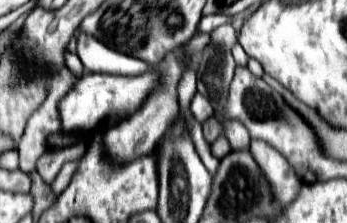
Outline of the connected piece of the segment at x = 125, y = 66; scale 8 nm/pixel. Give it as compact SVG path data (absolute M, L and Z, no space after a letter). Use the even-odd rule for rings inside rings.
M79 34L77 54L85 66L85 72L101 72L115 76L139 76L149 70L147 62L139 58L109 50L105 44L97 42L93 36Z

